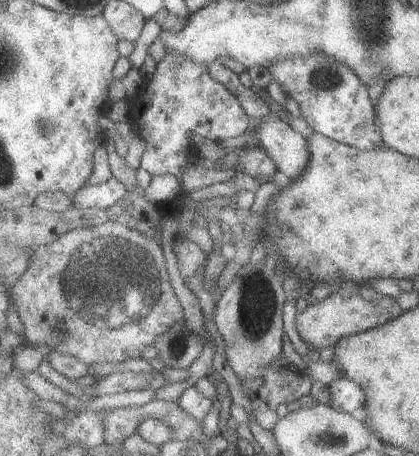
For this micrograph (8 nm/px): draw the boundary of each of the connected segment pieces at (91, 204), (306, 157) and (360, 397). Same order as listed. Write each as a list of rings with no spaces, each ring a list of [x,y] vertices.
[[[110,177],[104,183],[89,185],[81,188],[73,196],[75,208],[81,209],[104,209],[112,207],[119,202],[129,191],[117,178]]]
[[[273,114],[255,120],[255,123],[257,132],[252,136],[253,140],[266,148],[275,160],[278,170],[290,179],[298,177],[311,160],[308,137],[293,130],[285,119]]]
[[[343,376],[329,385],[331,407],[335,407],[336,411],[353,414],[355,410],[364,408],[366,394],[355,381]]]

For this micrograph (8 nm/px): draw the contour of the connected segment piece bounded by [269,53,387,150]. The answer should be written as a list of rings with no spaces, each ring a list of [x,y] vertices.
[[[325,53],[312,57],[294,57],[275,63],[269,71],[273,76],[273,85],[278,83],[282,90],[287,90],[287,94],[297,102],[301,117],[313,132],[361,150],[387,147],[370,88],[349,65],[343,64],[337,57]]]

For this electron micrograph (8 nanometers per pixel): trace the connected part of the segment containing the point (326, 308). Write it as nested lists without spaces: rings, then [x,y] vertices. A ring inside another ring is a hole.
[[[368,284],[356,290],[345,286],[335,290],[322,301],[307,306],[302,313],[296,315],[295,326],[303,341],[311,342],[315,348],[329,348],[335,347],[346,336],[377,328],[399,318],[403,313],[403,308],[395,297],[382,294]]]

